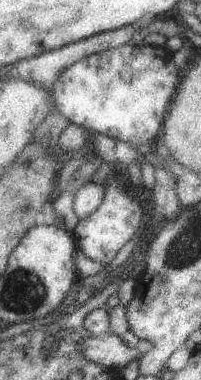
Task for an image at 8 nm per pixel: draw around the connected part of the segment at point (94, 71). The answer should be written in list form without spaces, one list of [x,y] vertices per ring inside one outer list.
[[[135,41],[90,54],[57,75],[50,90],[55,113],[61,114],[70,123],[82,126],[86,131],[105,134],[109,138],[126,142],[133,148],[153,143],[153,139],[160,132],[163,117],[181,75],[171,57],[164,46],[144,45]]]

